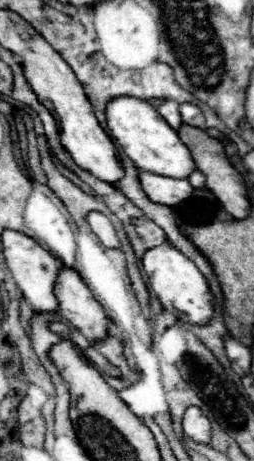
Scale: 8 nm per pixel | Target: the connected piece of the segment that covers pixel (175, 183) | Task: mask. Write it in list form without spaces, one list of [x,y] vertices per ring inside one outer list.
[[[141,172],[139,180],[141,180],[145,194],[157,204],[179,206],[193,194],[193,186],[189,184],[189,180],[167,178],[167,176],[151,174],[151,172]]]

